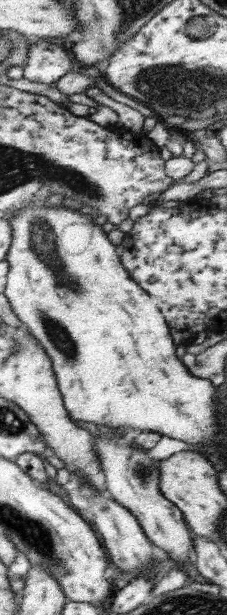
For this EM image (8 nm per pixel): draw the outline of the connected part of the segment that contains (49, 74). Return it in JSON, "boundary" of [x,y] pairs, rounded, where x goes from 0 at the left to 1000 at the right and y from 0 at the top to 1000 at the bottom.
{"boundary":[[[154,67],[119,85],[123,101],[106,125],[137,133],[233,137],[260,133],[313,111],[348,106],[326,88],[273,75]]]}

